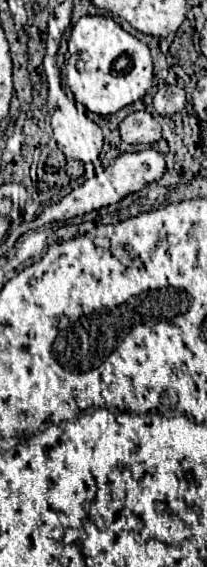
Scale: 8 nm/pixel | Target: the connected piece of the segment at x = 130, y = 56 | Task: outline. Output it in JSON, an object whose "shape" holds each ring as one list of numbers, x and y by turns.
{"shape":[[83,16,71,30,69,36,69,52,65,56,65,78,77,102,81,102,89,112,109,116,119,112,123,106,129,106,141,100,147,90,153,86,153,61,149,48,125,32,117,22,109,16]]}

